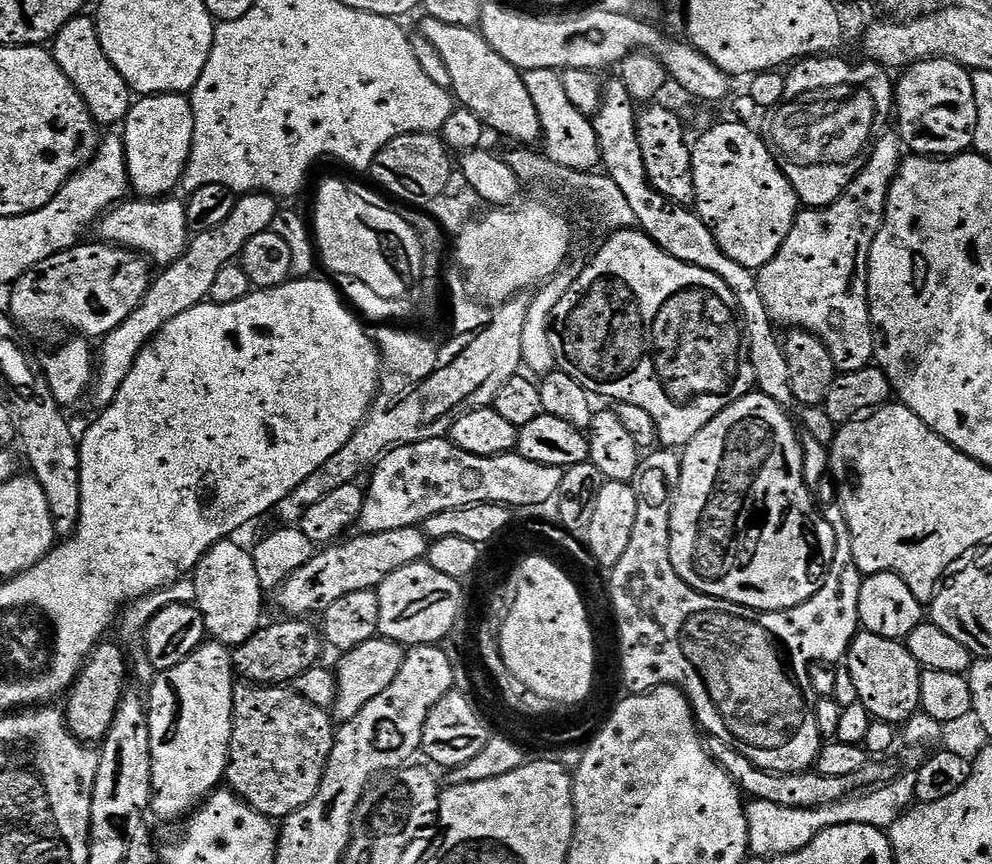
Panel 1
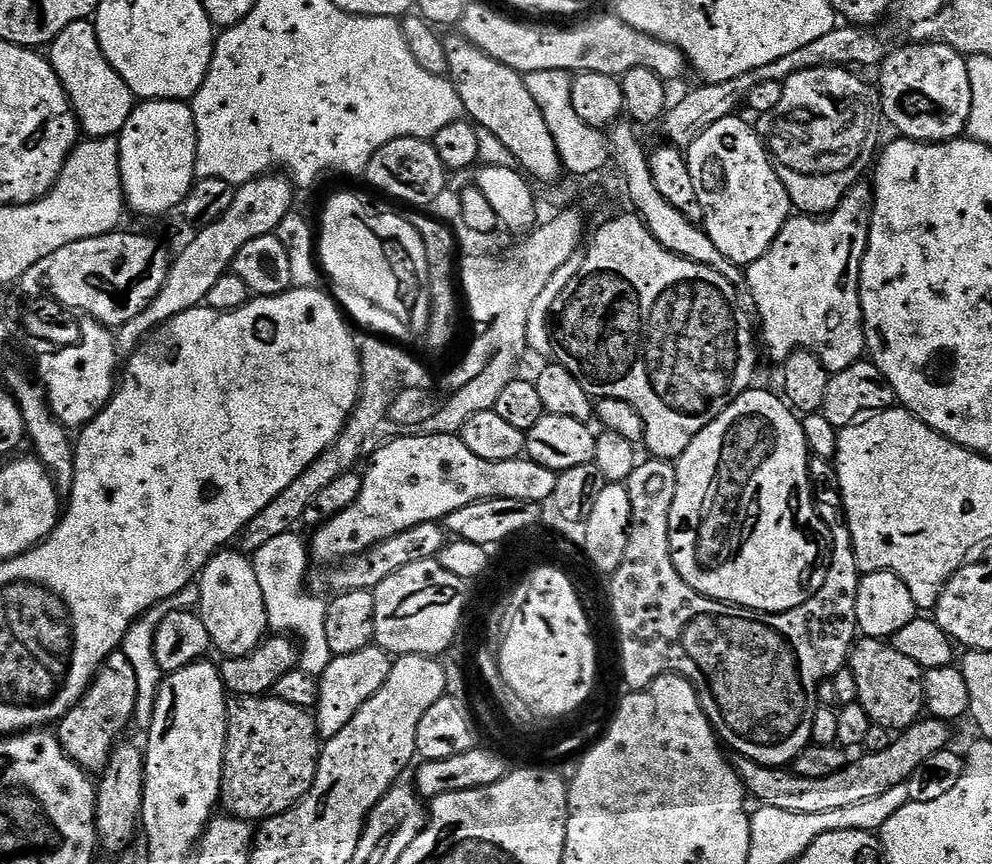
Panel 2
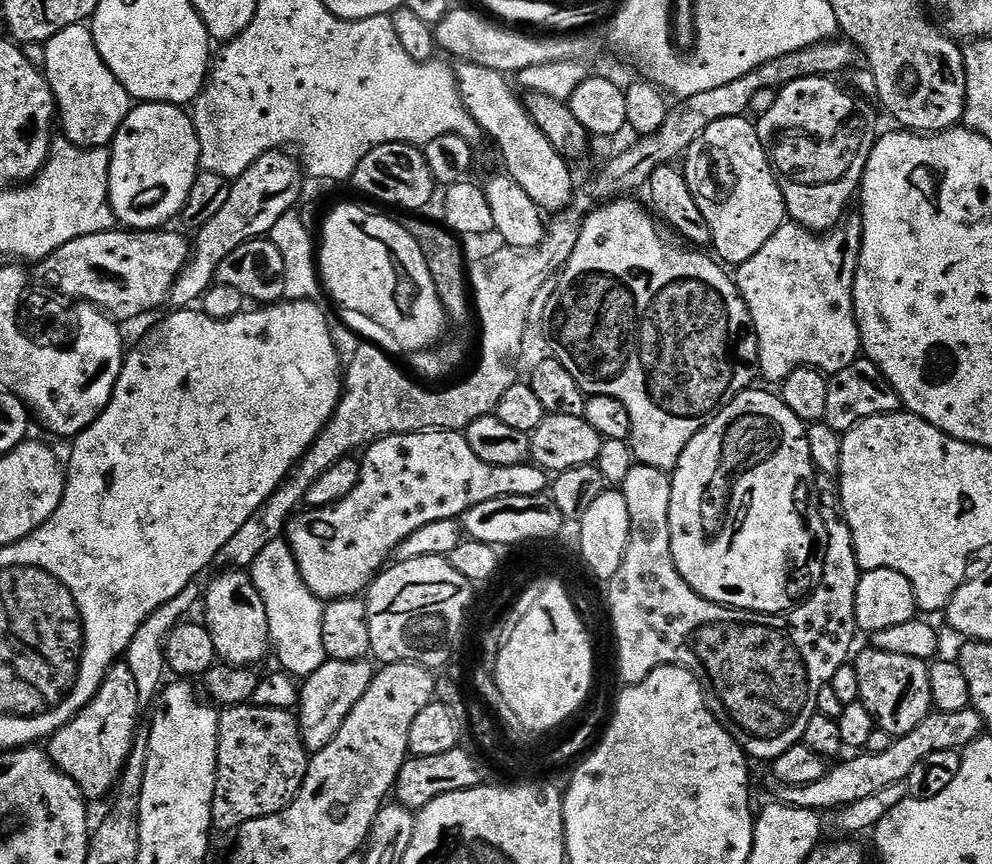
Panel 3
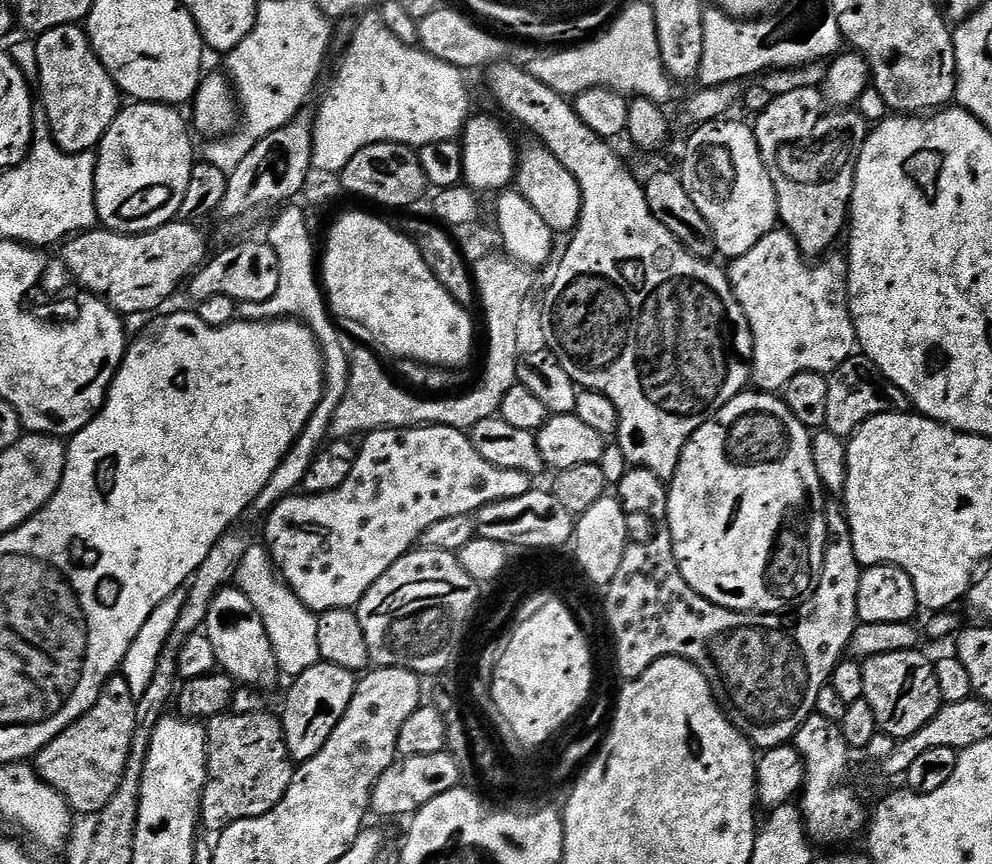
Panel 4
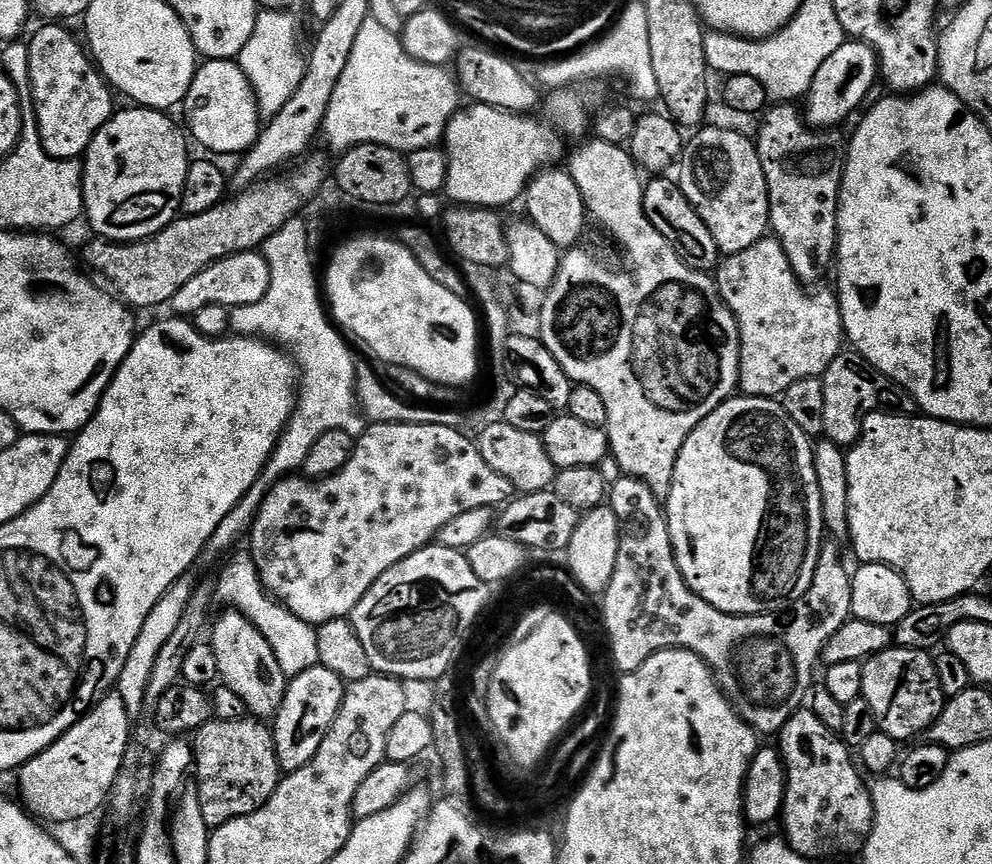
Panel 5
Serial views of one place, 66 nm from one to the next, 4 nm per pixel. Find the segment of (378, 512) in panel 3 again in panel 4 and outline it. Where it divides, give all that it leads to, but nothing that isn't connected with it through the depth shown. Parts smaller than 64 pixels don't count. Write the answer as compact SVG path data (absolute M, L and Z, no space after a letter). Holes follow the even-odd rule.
M429 424L418 428L383 428L377 432L367 433L363 437L364 445L361 443L358 448L358 455L354 462L354 470L350 472L350 478L338 486L338 490L330 490L321 496L309 496L307 494L293 494L287 496L285 500L280 500L272 507L268 513L264 524L263 543L268 552L272 555L272 563L276 565L277 572L280 573L285 584L292 589L292 592L308 607L309 610L317 614L338 610L339 608L355 609L359 605L360 599L368 593L370 586L394 566L407 552L413 551L423 541L426 530L434 526L434 522L442 522L445 518L454 518L454 514L475 514L482 506L502 502L510 498L522 498L522 494L533 491L533 477L522 474L518 470L502 470L498 466L490 466L478 450L474 450L468 432L459 432L457 428L447 428L441 424Z

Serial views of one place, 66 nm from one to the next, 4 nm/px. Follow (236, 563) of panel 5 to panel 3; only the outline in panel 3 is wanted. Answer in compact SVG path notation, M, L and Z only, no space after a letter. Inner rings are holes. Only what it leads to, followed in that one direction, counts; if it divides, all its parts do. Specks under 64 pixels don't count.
M285 539L270 542L258 554L253 562L250 575L258 594L262 596L262 606L266 606L266 622L270 622L268 638L274 649L274 656L280 659L279 667L293 678L307 678L318 670L328 659L326 650L322 646L322 614L325 601L313 594L302 582L302 576L296 565Z

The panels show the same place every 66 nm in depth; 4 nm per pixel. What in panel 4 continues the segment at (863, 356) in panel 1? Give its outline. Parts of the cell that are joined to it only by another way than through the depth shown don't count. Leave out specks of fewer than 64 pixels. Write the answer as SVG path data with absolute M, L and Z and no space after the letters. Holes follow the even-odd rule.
M774 230L766 234L754 250L746 250L746 254L727 265L732 293L752 331L750 380L759 391L779 393L790 378L803 372L831 374L857 351L856 331L848 312L848 261L843 255L831 256L813 262L800 253L792 235Z

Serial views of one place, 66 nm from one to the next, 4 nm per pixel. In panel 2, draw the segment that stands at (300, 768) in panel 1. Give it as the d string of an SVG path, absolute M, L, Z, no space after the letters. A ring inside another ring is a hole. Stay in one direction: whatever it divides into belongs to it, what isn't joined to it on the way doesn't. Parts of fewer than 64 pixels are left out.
M275 694L237 696L228 701L228 733L220 804L237 820L263 822L290 810L316 777L322 737L309 709L282 702Z

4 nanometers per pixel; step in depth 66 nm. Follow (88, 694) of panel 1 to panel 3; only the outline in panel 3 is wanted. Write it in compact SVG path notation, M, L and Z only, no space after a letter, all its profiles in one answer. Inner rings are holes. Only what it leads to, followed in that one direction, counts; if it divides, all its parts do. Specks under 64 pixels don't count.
M117 662L96 691L96 697L47 741L48 757L56 763L58 770L74 781L85 800L100 800L117 787L128 753L132 751L132 742L138 735L136 719L140 716L140 707L142 701L134 673L127 662Z

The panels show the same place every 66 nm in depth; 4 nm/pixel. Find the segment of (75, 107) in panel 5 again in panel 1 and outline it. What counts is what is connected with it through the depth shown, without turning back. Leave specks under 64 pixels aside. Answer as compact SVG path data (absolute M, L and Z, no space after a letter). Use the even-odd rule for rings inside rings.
M81 14L66 22L66 26L62 26L55 40L51 41L50 51L58 62L62 74L70 78L70 82L86 102L97 125L119 125L124 121L129 110L132 109L134 93L122 78L122 74L118 74L114 62L106 58L106 50L102 48L96 21L91 15Z

